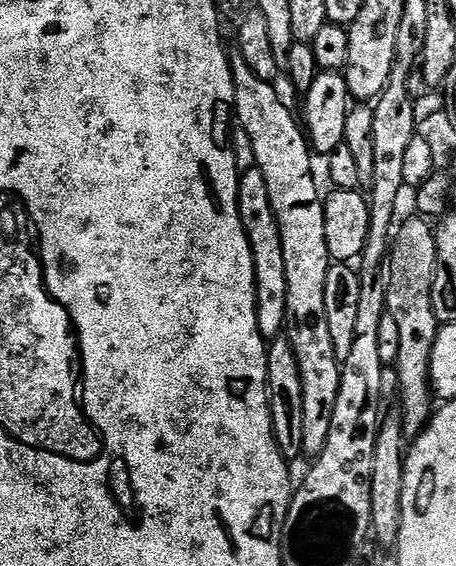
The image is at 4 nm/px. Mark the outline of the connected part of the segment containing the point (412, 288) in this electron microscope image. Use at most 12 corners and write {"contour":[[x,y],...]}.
{"contour":[[399,221],[383,277],[403,435],[434,411],[436,234]]}

